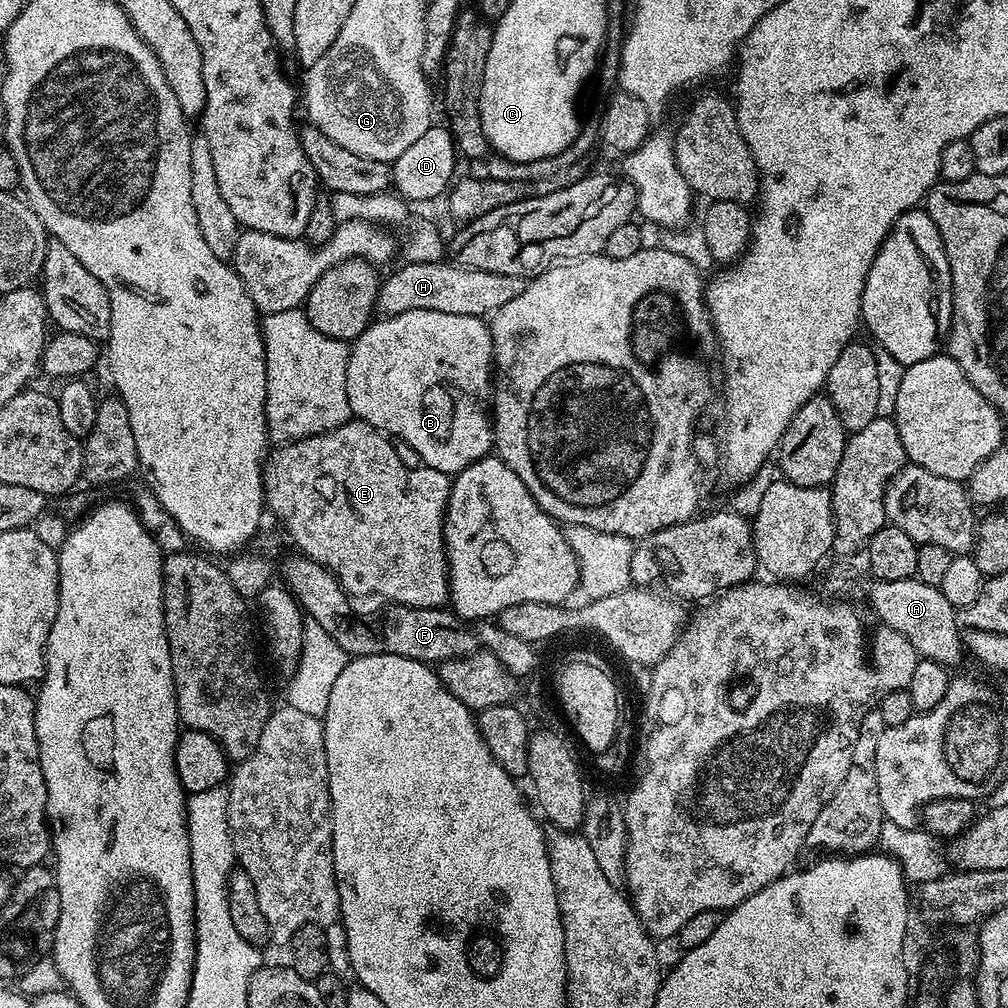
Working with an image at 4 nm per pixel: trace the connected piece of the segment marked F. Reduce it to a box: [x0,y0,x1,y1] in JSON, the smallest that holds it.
[284,555,477,666]

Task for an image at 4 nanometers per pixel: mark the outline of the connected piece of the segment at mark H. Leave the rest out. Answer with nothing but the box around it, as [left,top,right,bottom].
[376,260,529,318]

